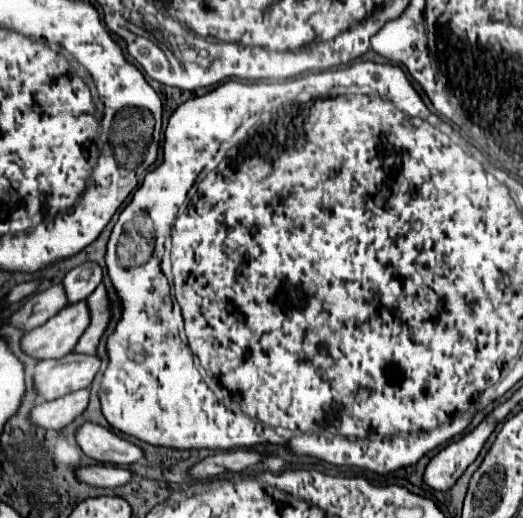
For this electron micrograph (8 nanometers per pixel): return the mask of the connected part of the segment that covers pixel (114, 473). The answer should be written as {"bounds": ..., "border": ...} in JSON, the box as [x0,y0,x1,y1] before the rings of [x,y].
{"bounds":[78,466,134,488],"border":[[[88,466],[78,470],[78,480],[86,482],[90,486],[100,488],[116,488],[124,486],[134,478],[134,472],[120,466]]]}

